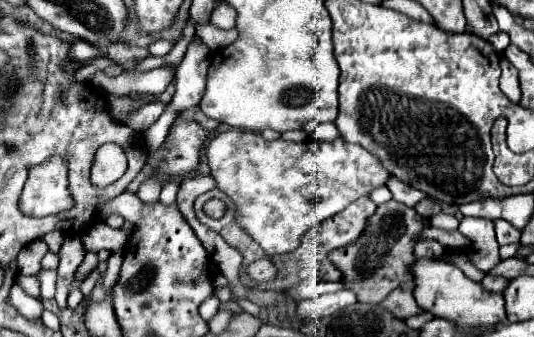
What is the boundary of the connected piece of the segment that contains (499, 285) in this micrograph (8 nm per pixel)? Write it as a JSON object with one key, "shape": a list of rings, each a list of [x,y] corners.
{"shape":[[[484,276],[482,278],[482,282],[480,282],[486,290],[490,290],[490,292],[496,292],[496,294],[504,294],[504,290],[508,288],[508,280],[506,278],[500,278],[500,276]]]}

